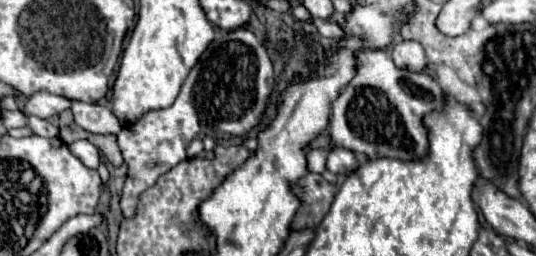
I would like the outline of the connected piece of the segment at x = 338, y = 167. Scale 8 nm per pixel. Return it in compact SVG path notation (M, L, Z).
M336 148L328 154L328 162L326 162L326 168L334 174L354 174L354 168L358 168L360 162L356 160L356 156L350 152L350 150L344 150L344 148Z

